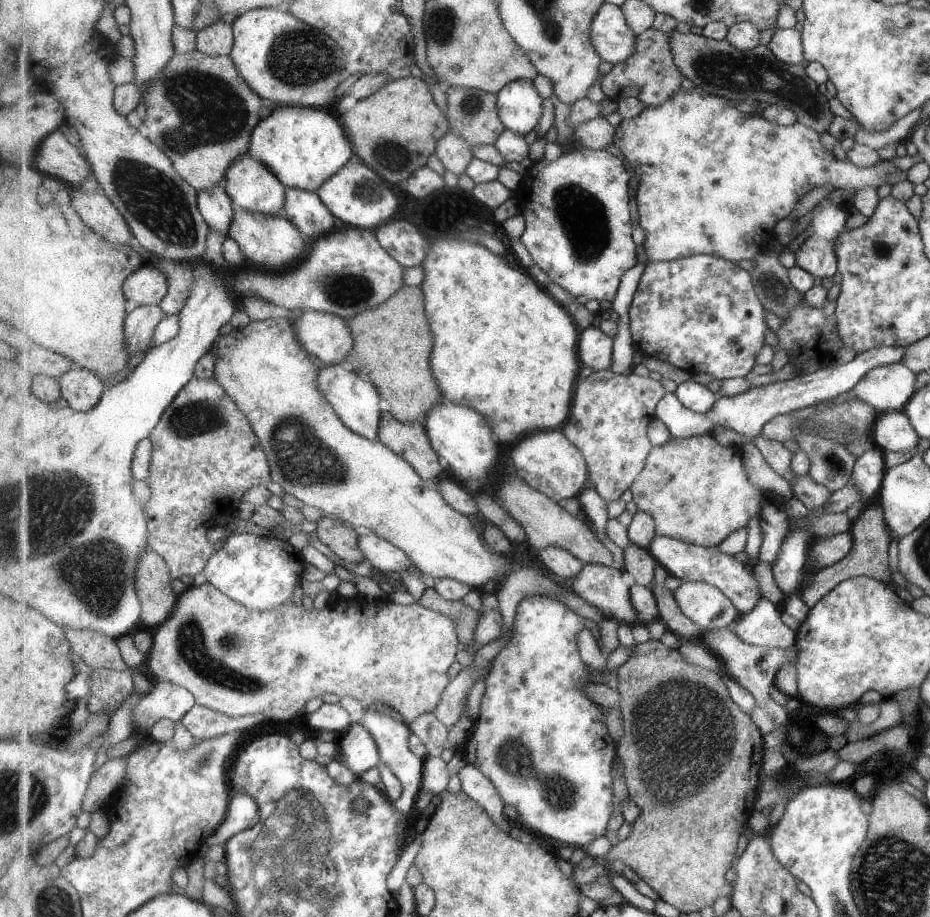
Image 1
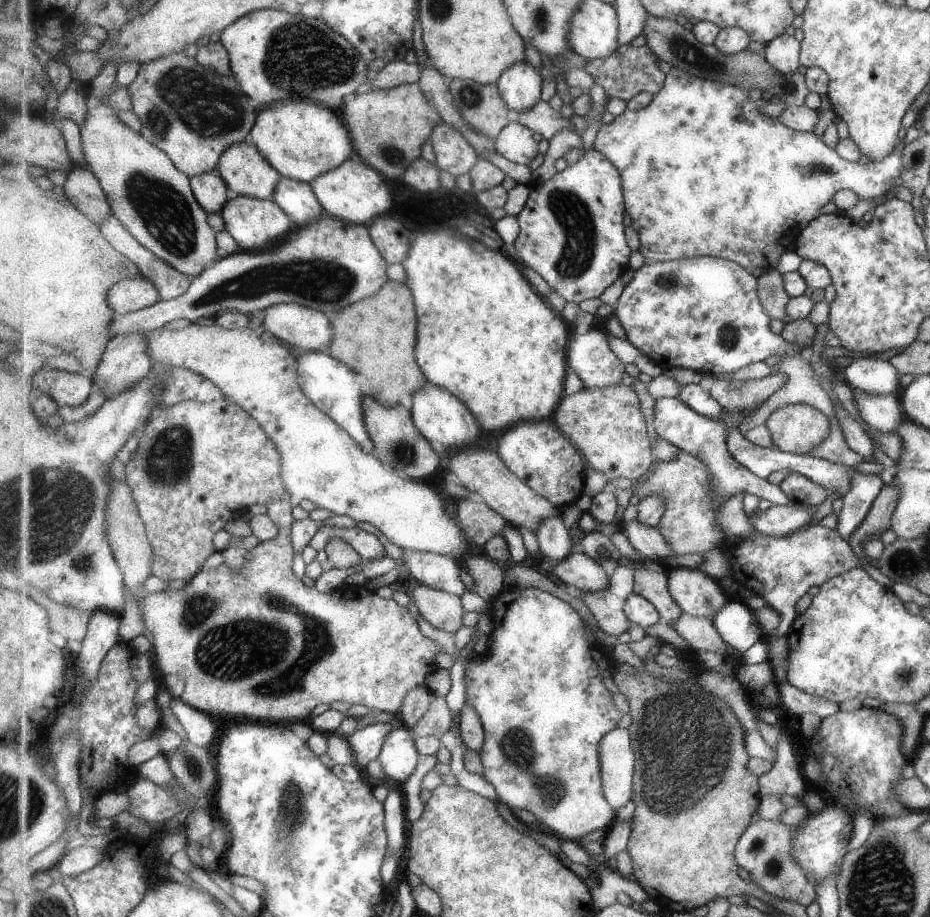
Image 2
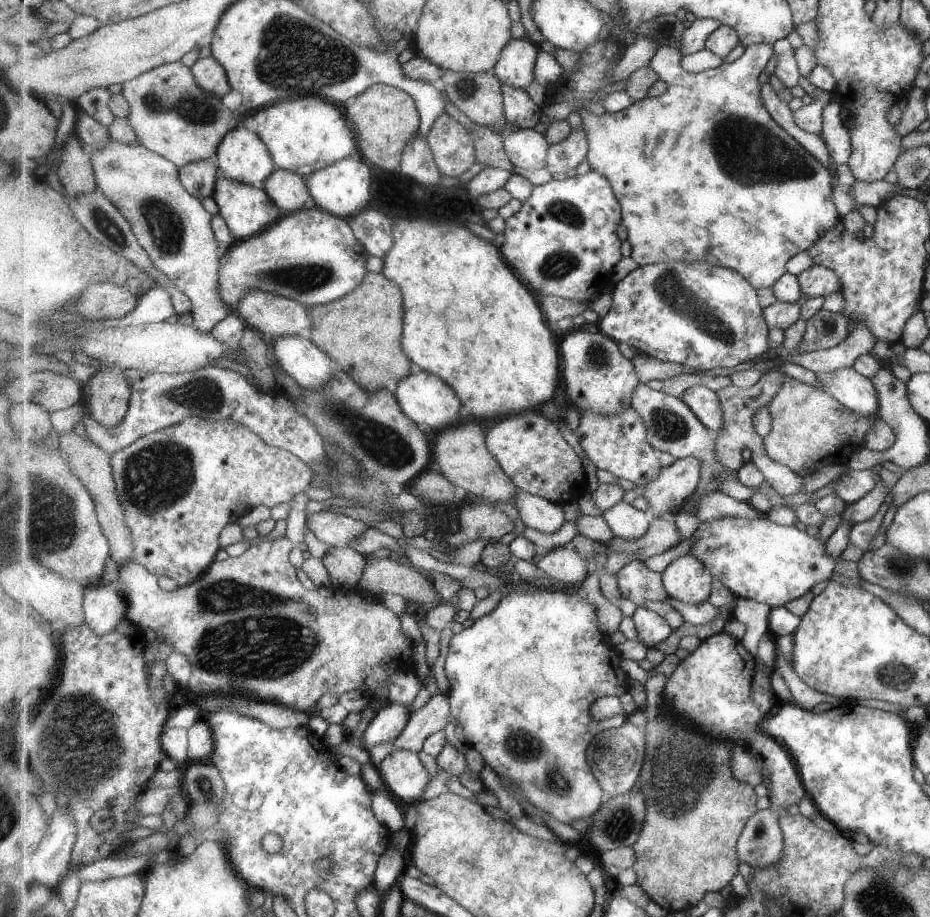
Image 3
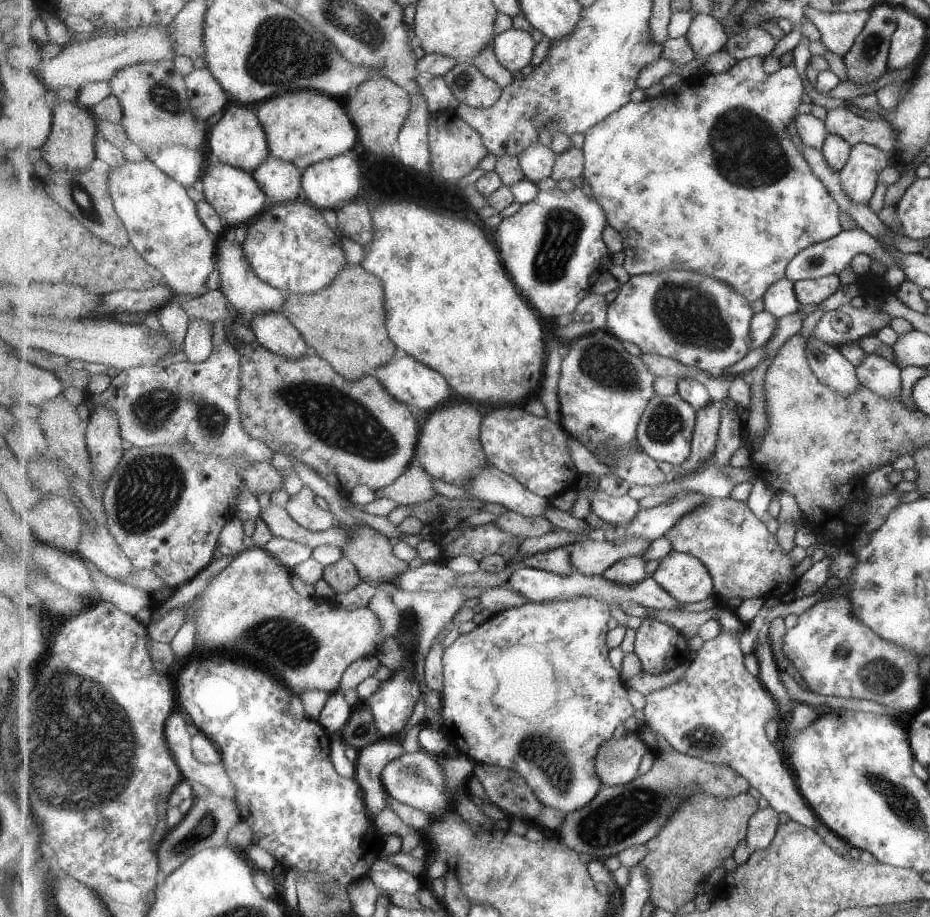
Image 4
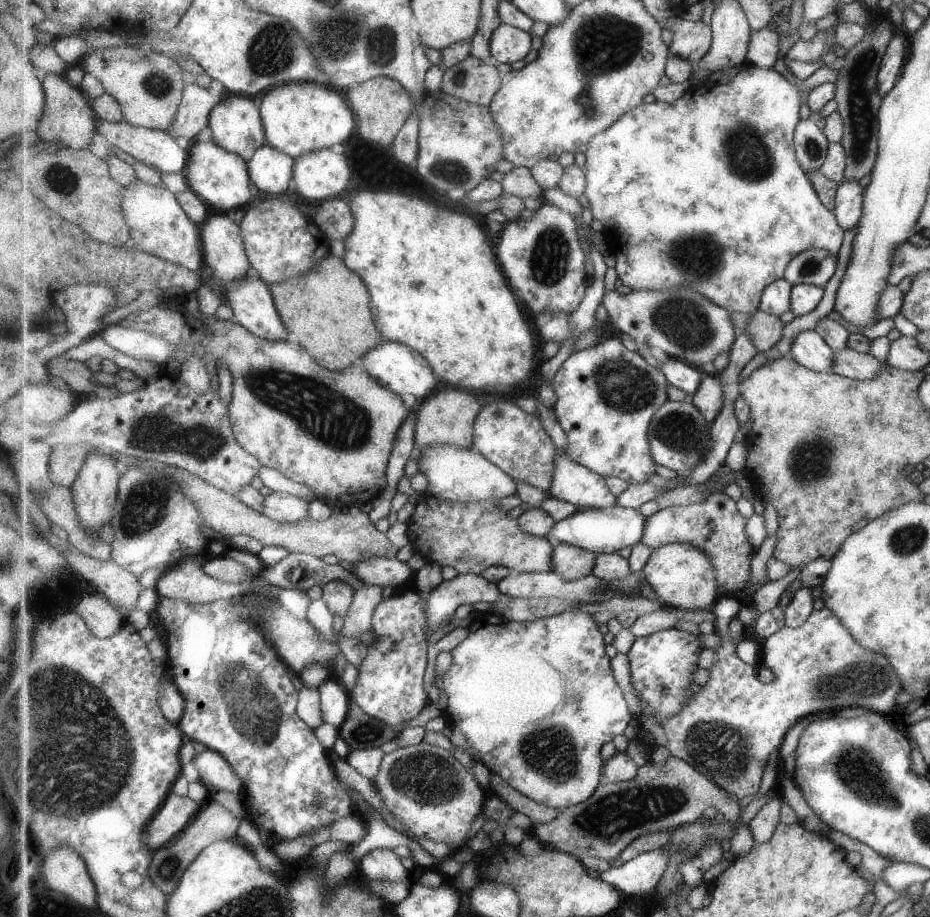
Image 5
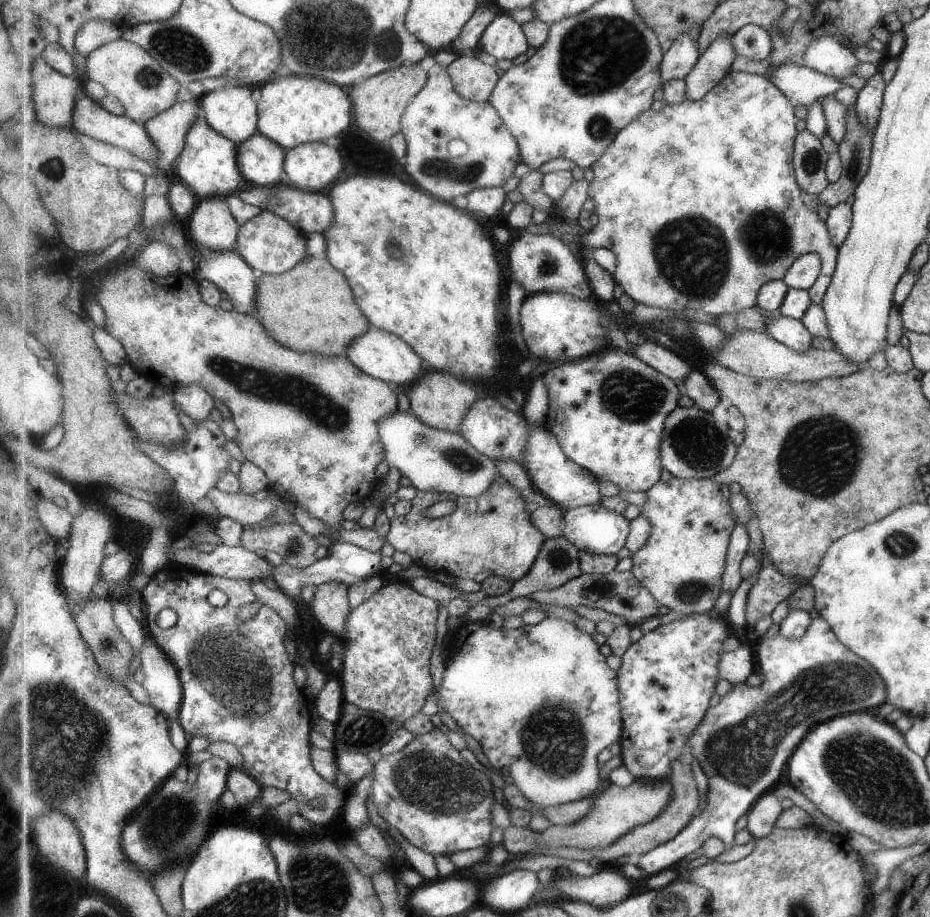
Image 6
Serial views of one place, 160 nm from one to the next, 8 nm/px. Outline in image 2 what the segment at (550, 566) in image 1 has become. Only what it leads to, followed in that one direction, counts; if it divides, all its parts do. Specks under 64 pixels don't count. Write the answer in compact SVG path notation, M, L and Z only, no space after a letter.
M561 513L546 518L535 532L539 542L539 554L548 560L560 563L568 557L573 548L571 532L565 526Z

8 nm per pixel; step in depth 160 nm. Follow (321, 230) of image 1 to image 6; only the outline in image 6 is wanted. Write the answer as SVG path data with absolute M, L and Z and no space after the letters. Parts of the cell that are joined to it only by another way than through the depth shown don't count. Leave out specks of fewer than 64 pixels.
M257 133L238 148L240 168L244 179L258 186L277 187L285 173L287 152L271 138Z

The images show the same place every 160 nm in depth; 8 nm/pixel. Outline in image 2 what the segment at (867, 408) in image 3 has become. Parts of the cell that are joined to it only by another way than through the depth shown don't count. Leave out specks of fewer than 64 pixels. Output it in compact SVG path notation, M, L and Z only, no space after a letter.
M849 388L855 401L855 408L865 424L878 431L896 432L903 418L897 396Z

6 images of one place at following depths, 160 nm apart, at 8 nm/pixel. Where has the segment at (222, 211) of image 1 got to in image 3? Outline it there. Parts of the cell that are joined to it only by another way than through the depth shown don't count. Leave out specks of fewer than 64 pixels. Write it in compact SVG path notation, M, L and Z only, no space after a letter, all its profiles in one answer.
M210 160L195 161L180 167L180 178L186 189L197 198L213 197L219 168Z

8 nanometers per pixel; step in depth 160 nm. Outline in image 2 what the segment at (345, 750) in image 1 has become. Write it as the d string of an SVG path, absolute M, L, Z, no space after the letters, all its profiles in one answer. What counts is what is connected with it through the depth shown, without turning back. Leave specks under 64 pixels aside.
M386 719L366 727L358 728L350 737L349 744L356 756L357 766L365 769L365 766L375 760L382 752L386 738L399 727L396 719Z

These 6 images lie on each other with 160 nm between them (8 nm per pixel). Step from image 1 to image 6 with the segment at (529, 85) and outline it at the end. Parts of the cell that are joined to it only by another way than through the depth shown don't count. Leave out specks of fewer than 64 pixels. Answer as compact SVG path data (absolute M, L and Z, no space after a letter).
M502 11L485 30L481 38L481 48L497 60L513 60L529 50L529 40L522 24Z

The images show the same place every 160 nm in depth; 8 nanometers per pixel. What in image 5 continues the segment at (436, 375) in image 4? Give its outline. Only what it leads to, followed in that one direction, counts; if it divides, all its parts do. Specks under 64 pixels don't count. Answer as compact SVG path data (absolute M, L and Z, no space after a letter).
M385 340L381 346L367 352L367 356L361 360L361 365L372 378L377 379L382 386L401 397L409 394L415 398L427 398L427 396L433 396L433 390L437 386L437 380L435 380L437 376L431 364L427 362L427 358L424 358L417 350L399 342Z

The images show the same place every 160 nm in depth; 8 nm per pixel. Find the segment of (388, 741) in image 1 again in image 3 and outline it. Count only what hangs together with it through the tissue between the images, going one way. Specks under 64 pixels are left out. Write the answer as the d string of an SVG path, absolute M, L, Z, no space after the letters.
M395 745L392 749L379 767L385 784L396 798L408 805L421 801L430 785L431 773L415 751L397 749Z

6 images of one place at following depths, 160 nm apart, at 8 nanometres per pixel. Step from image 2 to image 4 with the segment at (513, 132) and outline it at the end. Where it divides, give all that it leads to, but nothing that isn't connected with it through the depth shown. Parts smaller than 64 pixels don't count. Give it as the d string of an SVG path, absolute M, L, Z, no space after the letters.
M533 142L521 156L519 156L521 170L527 179L535 183L541 182L543 178L548 178L553 174L553 166L557 160L557 154L541 144Z

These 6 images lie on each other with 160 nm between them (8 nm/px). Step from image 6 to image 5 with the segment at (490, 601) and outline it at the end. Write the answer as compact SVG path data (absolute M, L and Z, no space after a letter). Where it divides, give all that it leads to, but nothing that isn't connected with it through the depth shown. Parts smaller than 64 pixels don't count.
M563 542L555 547L554 564L555 570L564 578L584 578L594 574L595 564L597 564L598 555L591 550L578 548Z

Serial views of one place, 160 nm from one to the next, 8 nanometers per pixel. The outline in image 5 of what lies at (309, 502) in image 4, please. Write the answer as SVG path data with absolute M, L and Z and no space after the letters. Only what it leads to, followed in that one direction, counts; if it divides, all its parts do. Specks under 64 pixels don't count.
M273 491L265 497L262 514L279 523L295 524L309 518L308 506L309 502L306 499L287 492Z

